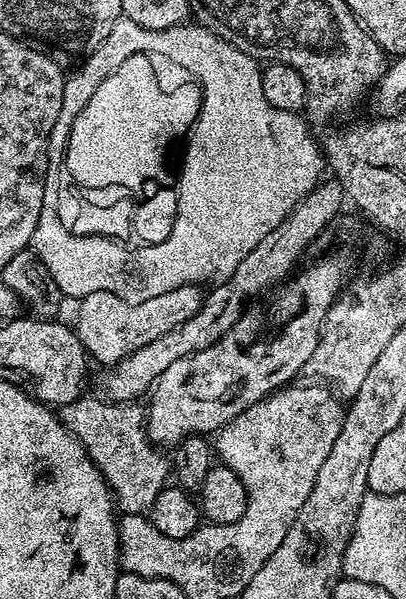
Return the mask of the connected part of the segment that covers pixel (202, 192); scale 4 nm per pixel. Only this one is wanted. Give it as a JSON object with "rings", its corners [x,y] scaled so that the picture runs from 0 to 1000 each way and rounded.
{"rings":[[[303,28],[286,35],[286,42],[276,42],[266,62],[256,62],[256,68],[246,68],[246,75],[236,75],[236,82],[219,85],[185,110],[195,112],[163,125],[158,169],[148,169],[148,195],[138,195],[138,209],[128,209],[128,222],[118,229],[116,304],[131,306],[138,287],[158,277],[163,237],[177,222],[187,195],[197,195],[197,182],[217,174],[256,129],[286,122],[286,115],[296,115],[296,109],[328,92],[401,92],[433,110],[451,112],[468,124],[461,127],[475,129],[498,149],[498,180],[456,234],[458,260],[448,265],[448,287],[433,292],[443,306],[433,376],[424,376],[414,402],[397,406],[397,411],[362,409],[337,427],[298,424],[288,412],[251,399],[207,404],[200,394],[227,386],[310,392],[310,386],[320,386],[320,359],[330,359],[330,346],[320,346],[320,326],[350,326],[355,304],[342,304],[342,311],[313,311],[308,306],[204,309],[200,301],[185,301],[180,317],[192,317],[195,329],[204,332],[202,361],[182,379],[185,392],[148,372],[106,369],[84,384],[79,401],[84,424],[101,429],[118,456],[128,456],[128,469],[138,469],[165,501],[190,503],[217,489],[264,486],[286,489],[286,496],[320,506],[342,506],[374,496],[394,496],[394,489],[414,489],[424,482],[515,474],[534,446],[539,461],[569,459],[581,442],[591,442],[591,436],[601,436],[601,429],[611,429],[611,422],[621,422],[621,416],[631,416],[631,409],[640,409],[640,402],[650,402],[650,396],[660,396],[660,389],[670,389],[670,382],[680,382],[680,376],[690,376],[690,369],[700,369],[724,344],[751,326],[768,322],[796,297],[798,259],[788,250],[786,234],[764,227],[766,214],[736,187],[660,175],[645,154],[645,112],[638,100],[623,98],[618,92],[601,92],[591,82],[562,75],[562,68],[478,35],[441,38],[436,45],[416,45],[401,52],[377,52]]]}

